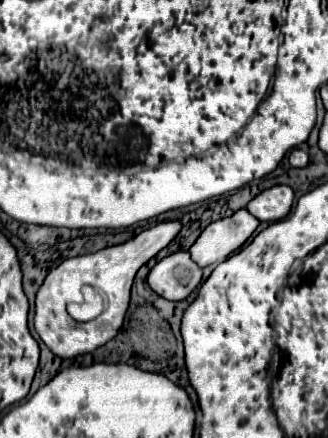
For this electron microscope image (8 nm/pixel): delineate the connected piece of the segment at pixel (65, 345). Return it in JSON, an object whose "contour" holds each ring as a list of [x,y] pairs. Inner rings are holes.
{"contour":[[[180,218],[158,222],[156,226],[140,232],[138,236],[130,238],[124,244],[108,246],[108,248],[102,248],[94,254],[68,258],[58,268],[54,268],[46,276],[44,284],[40,286],[40,290],[36,294],[34,328],[40,334],[40,338],[44,340],[44,344],[56,356],[74,358],[78,354],[92,352],[98,346],[106,344],[108,340],[112,340],[118,334],[118,330],[124,322],[124,316],[126,316],[126,310],[128,310],[128,304],[130,304],[130,288],[132,288],[132,280],[134,280],[136,272],[150,258],[154,258],[162,248],[166,248],[178,236],[180,230],[182,230],[182,220]],[[86,284],[96,288],[104,296],[104,312],[98,318],[94,318],[86,324],[72,324],[72,318],[66,310],[66,304],[70,302],[70,296],[82,294],[80,290]]]}

